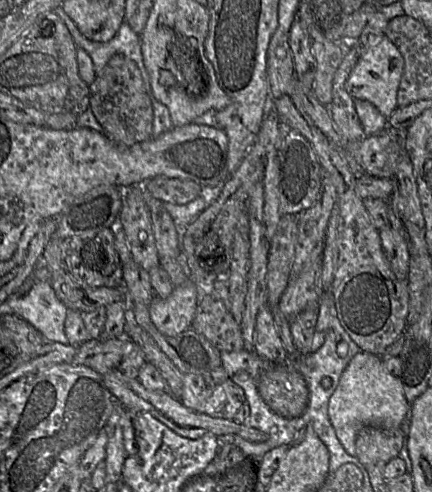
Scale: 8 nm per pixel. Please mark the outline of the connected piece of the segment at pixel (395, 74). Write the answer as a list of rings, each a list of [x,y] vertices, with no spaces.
[[[383,36],[372,47],[359,48],[357,62],[350,71],[344,88],[354,100],[369,101],[383,116],[388,118],[398,107],[397,93],[403,68],[404,59],[402,54],[389,38]]]

